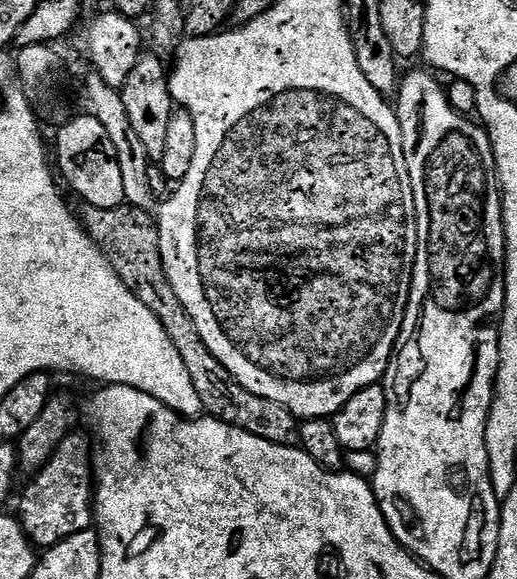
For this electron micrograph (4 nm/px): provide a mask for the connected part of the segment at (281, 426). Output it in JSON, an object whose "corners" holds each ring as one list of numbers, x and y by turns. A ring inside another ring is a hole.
{"corners":[[88,205,80,209,79,222,91,241,105,254,127,289,135,293,135,297,139,297,139,301,143,301,143,305,147,305,147,309,151,309,167,329,171,343,179,349,178,356,183,357,183,365,187,365,187,373,191,373,191,385,195,385,195,393,199,393,202,408,228,427,238,427,255,437,263,437,263,441,284,447,298,446,301,429,297,416,283,405,243,389,243,385,239,385,239,381,235,381,235,377,231,377,231,373,227,373,224,365,214,357,211,349,203,345,203,337,199,337,199,329,195,329,191,313,183,309,183,301,179,301,179,297,175,297,175,289,171,289,161,256,161,232,156,221,143,209,130,205,112,207,109,211]]}

